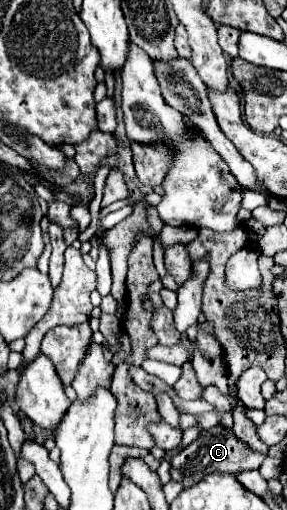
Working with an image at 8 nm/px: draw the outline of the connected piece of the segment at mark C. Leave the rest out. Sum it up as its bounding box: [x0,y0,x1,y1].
[171,425,267,487]

